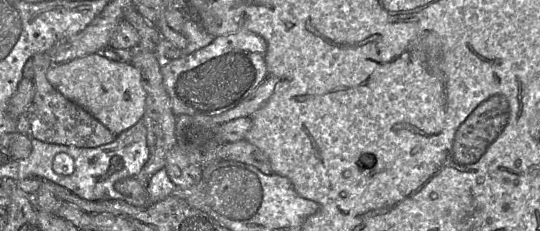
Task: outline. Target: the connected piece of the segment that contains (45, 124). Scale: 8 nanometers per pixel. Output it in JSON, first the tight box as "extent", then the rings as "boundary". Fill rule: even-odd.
{"extent":[31,53,116,148],"boundary":[[[38,53],[33,57],[35,95],[31,137],[42,142],[95,148],[111,143],[116,136],[86,110],[67,99],[47,79],[47,71],[53,65],[49,53]]]}

